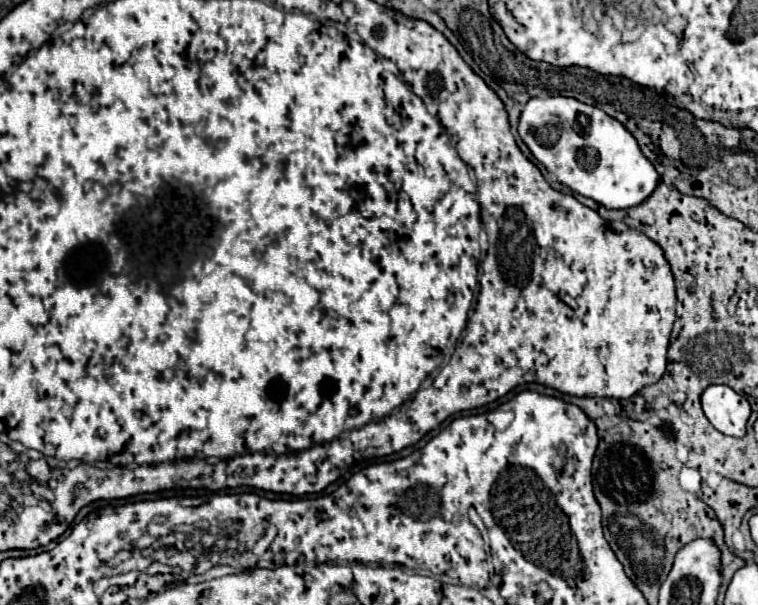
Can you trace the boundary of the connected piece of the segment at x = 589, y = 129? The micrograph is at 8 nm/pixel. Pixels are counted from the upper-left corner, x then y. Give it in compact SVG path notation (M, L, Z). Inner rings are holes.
M551 95L529 99L519 119L519 135L533 157L563 185L607 209L635 207L647 199L659 183L659 173L641 153L639 143L627 127L609 117L603 109L573 97ZM583 147L589 147L589 153L579 153Z

